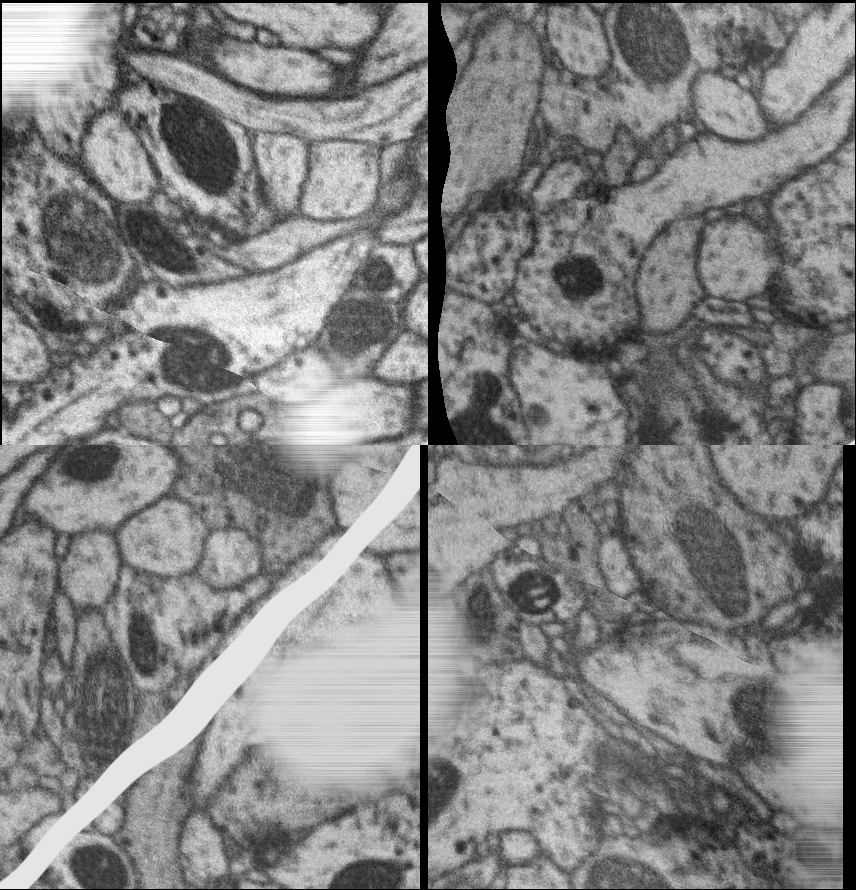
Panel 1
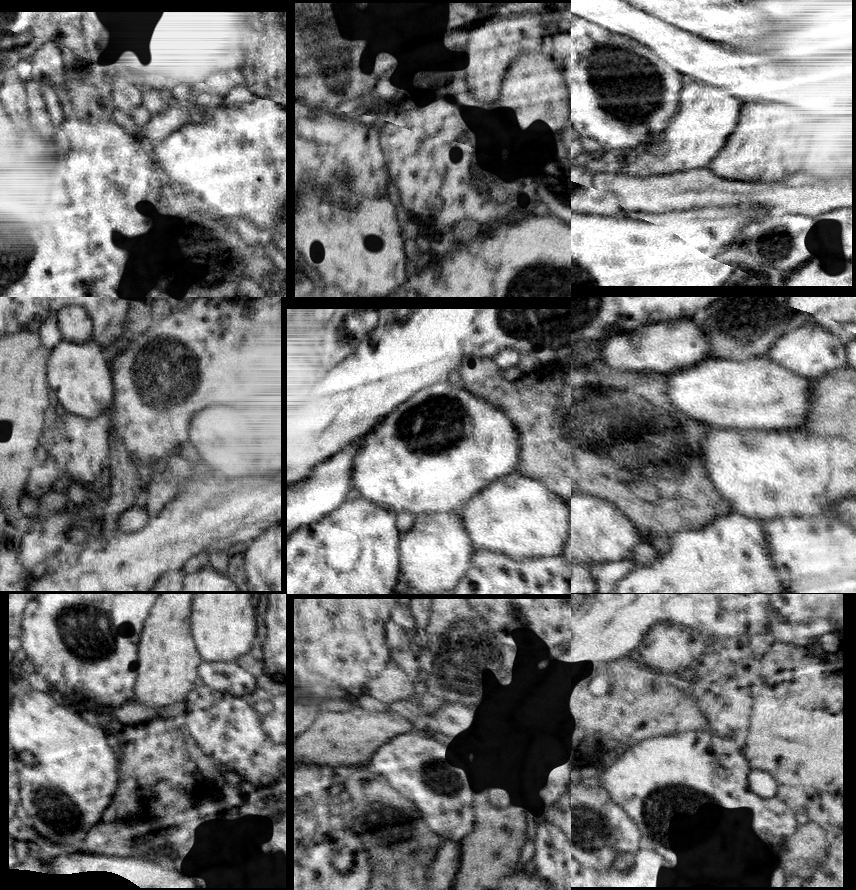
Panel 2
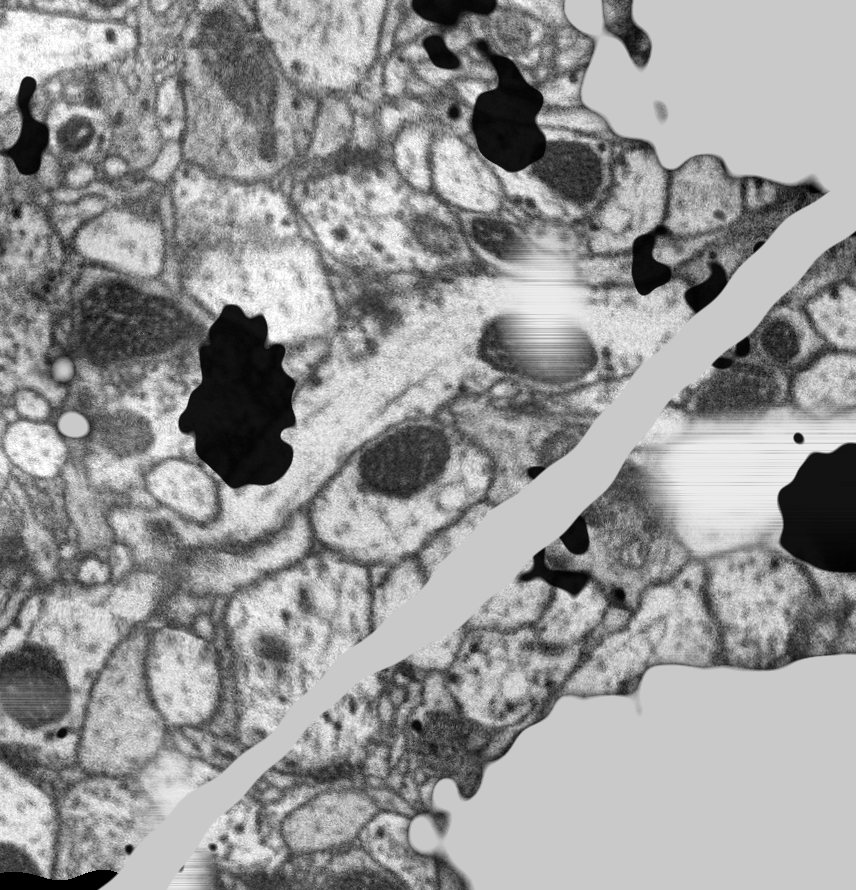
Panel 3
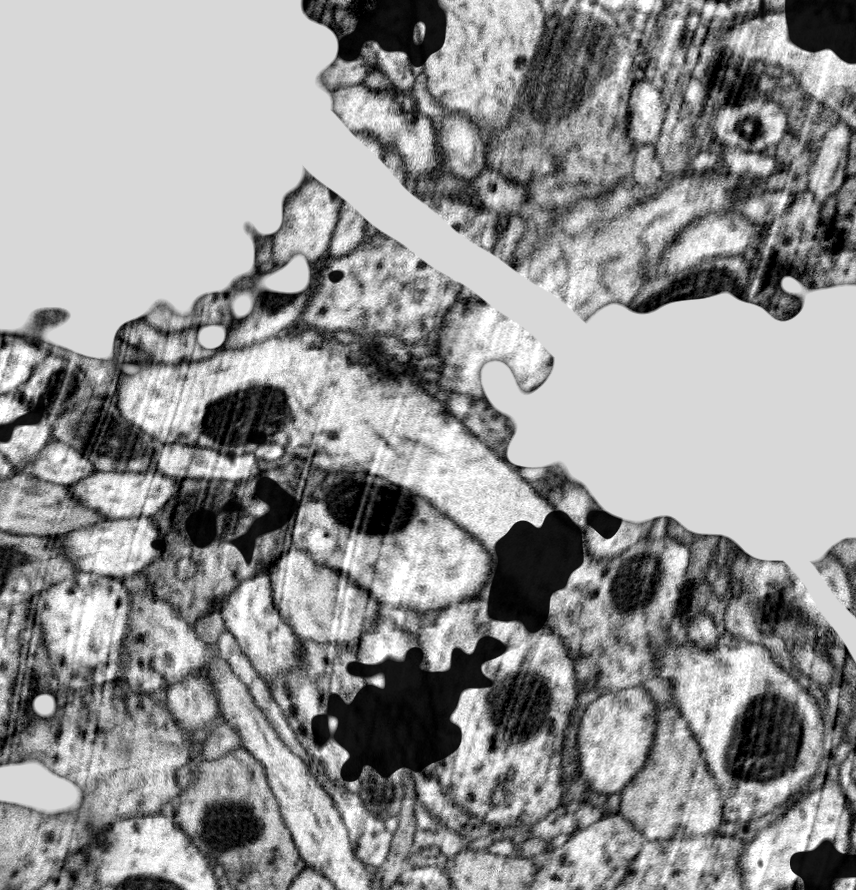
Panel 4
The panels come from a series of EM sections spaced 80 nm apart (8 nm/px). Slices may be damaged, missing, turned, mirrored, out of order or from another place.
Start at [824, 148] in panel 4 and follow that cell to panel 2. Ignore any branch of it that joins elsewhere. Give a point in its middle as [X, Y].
[48, 59]

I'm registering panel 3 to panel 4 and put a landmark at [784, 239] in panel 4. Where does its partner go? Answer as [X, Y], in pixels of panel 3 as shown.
[34, 253]

